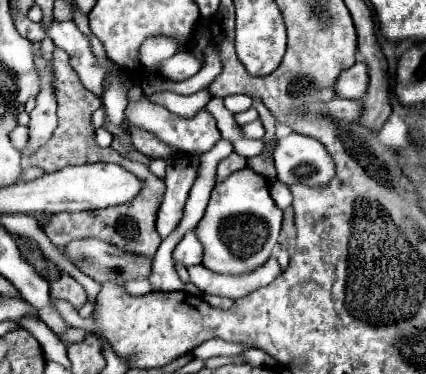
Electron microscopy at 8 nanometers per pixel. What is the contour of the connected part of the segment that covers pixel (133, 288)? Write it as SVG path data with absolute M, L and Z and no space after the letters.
M132 280L125 284L126 291L131 295L143 295L150 292L150 282L148 280Z

